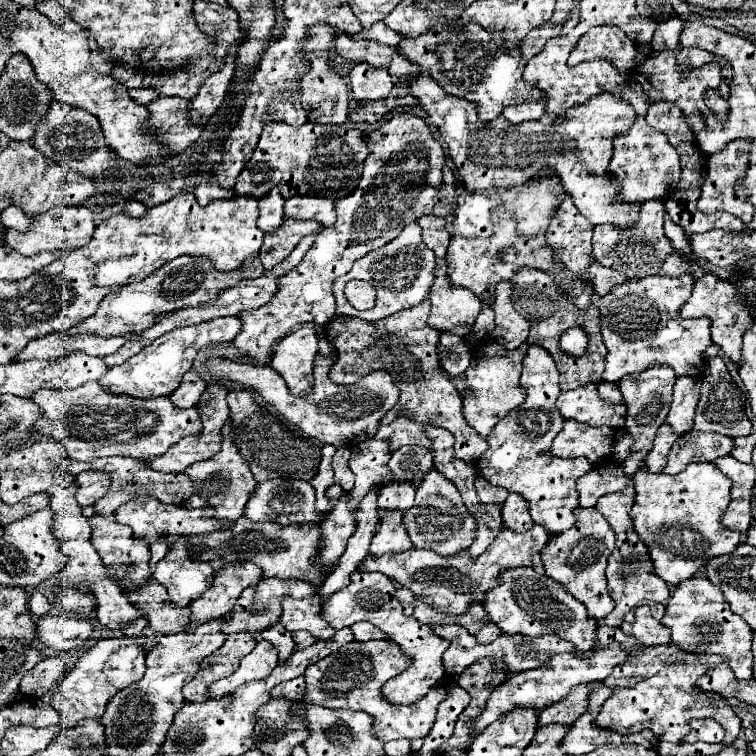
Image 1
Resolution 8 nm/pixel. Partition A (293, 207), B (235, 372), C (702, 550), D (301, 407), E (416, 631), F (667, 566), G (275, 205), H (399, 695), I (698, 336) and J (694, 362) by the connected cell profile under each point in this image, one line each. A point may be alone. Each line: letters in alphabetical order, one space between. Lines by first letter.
A
B D
C F
E H
G
I J

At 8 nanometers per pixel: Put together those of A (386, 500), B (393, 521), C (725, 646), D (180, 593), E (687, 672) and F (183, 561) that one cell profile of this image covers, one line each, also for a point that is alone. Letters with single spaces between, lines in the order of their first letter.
A
B
C
D F
E

